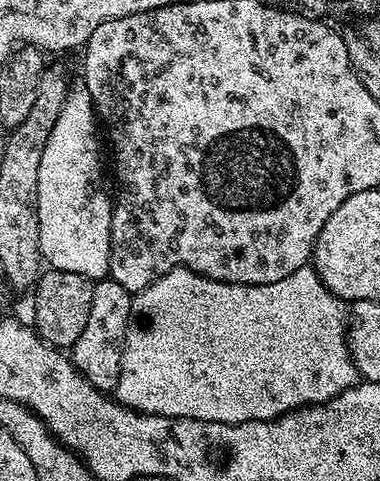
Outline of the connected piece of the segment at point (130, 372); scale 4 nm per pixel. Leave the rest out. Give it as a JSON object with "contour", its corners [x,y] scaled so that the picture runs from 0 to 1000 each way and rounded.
{"contour":[[[818,551],[784,557],[784,565],[763,565],[753,582],[721,582],[721,590],[605,590],[534,578],[508,561],[450,561],[418,572],[382,603],[366,603],[347,622],[350,667],[326,703],[326,738],[321,765],[311,782],[311,798],[300,813],[303,834],[339,844],[345,852],[366,852],[384,861],[432,861],[439,869],[518,869],[534,877],[582,877],[584,881],[626,881],[629,877],[700,877],[711,869],[737,869],[766,852],[787,852],[792,844],[832,844],[839,836],[866,836],[879,823],[937,800],[942,780],[937,759],[916,730],[916,674],[911,636],[892,620],[882,620],[853,597],[847,582],[832,572]]]}

